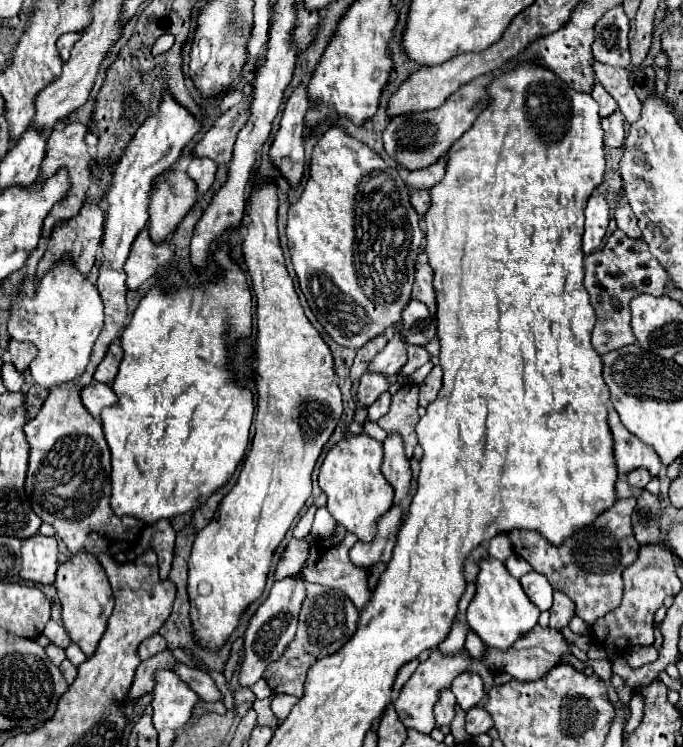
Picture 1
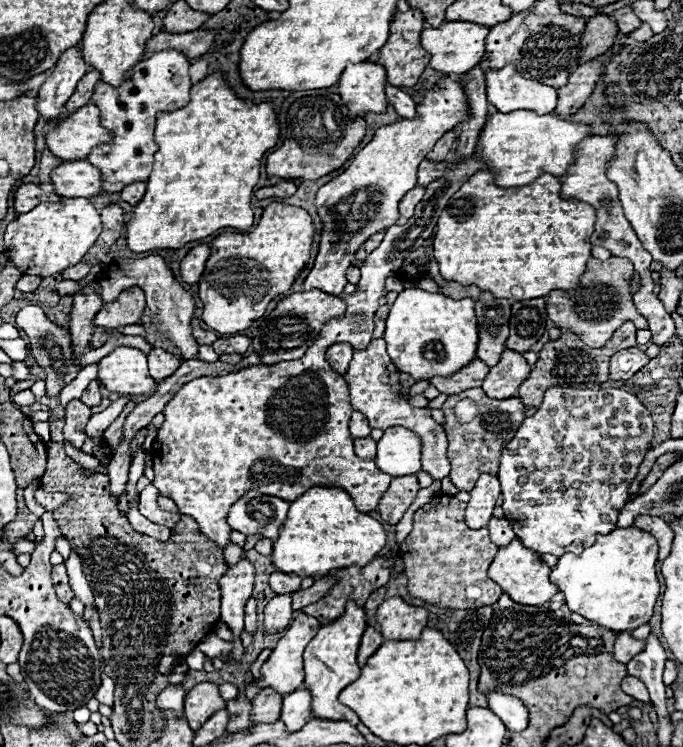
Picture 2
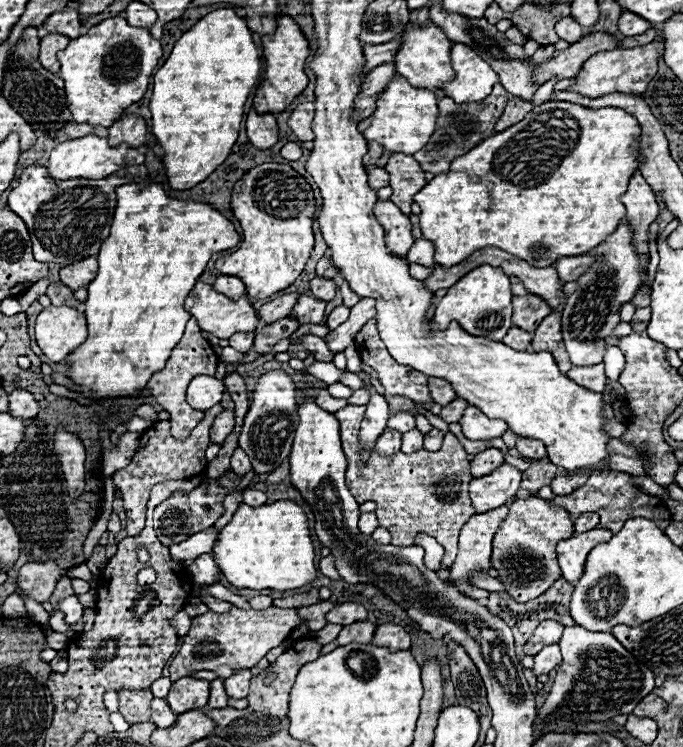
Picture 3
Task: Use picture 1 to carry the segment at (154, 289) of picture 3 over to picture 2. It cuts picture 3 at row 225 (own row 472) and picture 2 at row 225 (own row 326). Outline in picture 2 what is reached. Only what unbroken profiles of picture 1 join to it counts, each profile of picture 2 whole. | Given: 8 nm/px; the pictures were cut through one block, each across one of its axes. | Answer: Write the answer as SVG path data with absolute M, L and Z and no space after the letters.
M218 72L216 74L210 74L204 80L200 80L198 84L194 84L190 88L190 102L188 102L188 106L184 106L180 110L174 110L174 112L162 112L162 114L156 116L154 142L158 144L158 152L154 156L154 170L152 170L148 182L146 182L146 194L134 206L132 220L126 222L126 244L128 244L128 248L132 252L136 252L136 254L142 254L142 252L148 252L148 250L178 250L184 244L194 242L194 240L200 240L200 238L206 238L212 232L216 232L220 228L226 228L226 226L248 230L252 226L251 198L253 196L254 186L258 184L260 164L262 164L262 158L264 158L266 150L272 148L272 146L276 146L278 136L280 136L280 128L278 128L278 120L276 120L276 114L274 114L270 102L262 102L262 104L254 104L254 106L244 104L240 98L236 98L236 94L228 88L228 84L224 82L222 74L218 74Z

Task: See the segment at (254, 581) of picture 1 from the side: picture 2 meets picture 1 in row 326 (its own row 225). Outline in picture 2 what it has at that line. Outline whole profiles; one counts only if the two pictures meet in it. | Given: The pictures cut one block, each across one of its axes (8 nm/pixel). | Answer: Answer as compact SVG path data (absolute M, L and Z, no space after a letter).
M272 202L264 208L262 218L252 232L220 234L212 242L212 254L204 244L192 248L180 262L180 274L186 284L198 284L200 288L198 294L204 304L202 320L220 334L236 334L246 330L266 312L270 300L292 286L300 270L308 264L314 234L316 228L312 216L304 208Z

